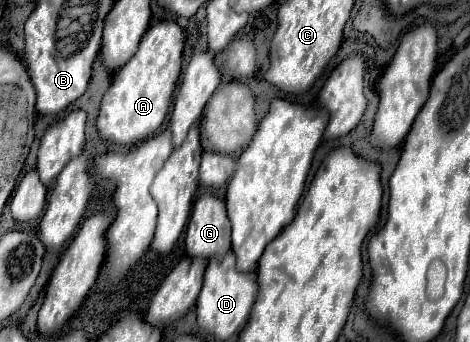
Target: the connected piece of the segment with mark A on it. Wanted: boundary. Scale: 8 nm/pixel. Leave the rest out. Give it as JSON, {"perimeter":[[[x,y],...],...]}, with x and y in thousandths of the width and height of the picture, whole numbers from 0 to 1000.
{"perimeter":[[[338,61],[313,85],[291,155],[245,213],[236,254],[219,278],[206,342],[206,383],[219,406],[249,424],[287,424],[317,406],[347,365],[385,213],[389,120],[394,96],[372,61]]]}

